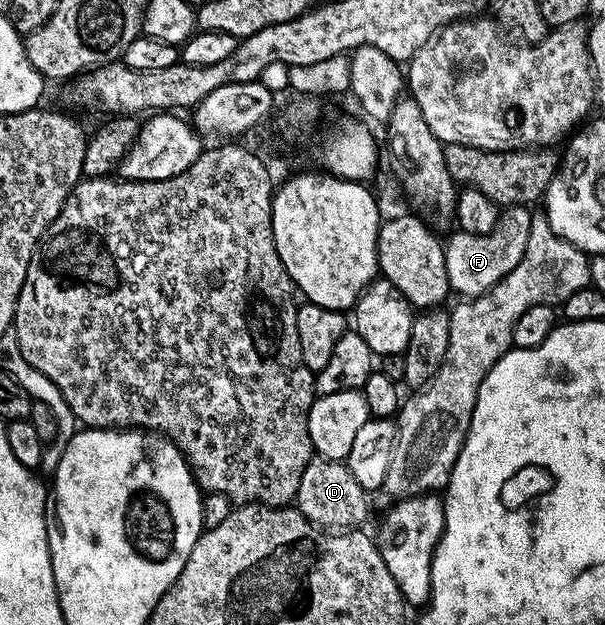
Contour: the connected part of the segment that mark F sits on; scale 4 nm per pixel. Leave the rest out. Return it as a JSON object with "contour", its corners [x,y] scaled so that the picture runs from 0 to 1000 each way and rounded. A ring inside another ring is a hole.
{"contour":[[[838,331],[830,336],[812,373],[780,376],[760,366],[750,368],[750,376],[732,389],[744,467],[755,470],[757,466],[762,475],[782,478],[800,466],[810,466],[831,443],[838,443],[838,437],[845,437],[845,430],[864,418],[879,352],[874,331]]]}

